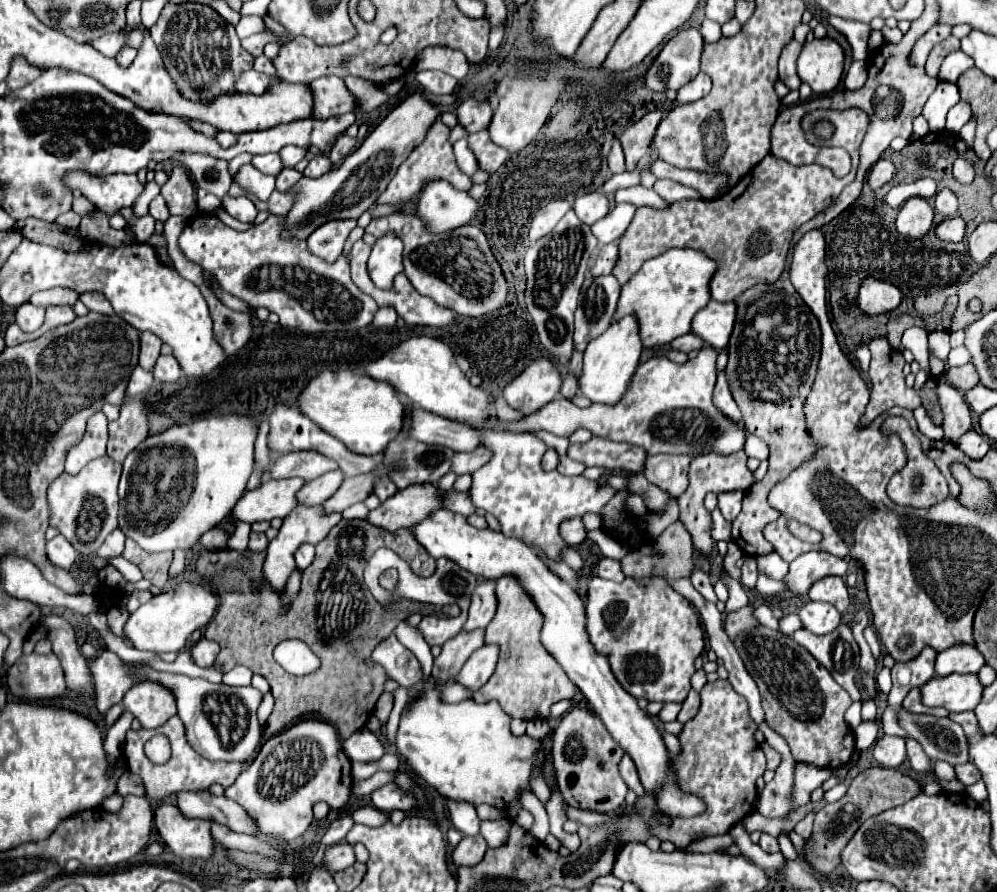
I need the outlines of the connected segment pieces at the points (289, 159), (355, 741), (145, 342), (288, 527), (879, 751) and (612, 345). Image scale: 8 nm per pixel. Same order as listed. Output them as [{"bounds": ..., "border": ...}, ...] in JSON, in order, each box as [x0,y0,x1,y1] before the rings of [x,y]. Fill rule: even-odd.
[{"bounds":[279,145,307,167],"border":[[[287,145],[279,151],[279,157],[283,161],[285,167],[295,167],[303,157],[305,157],[307,149],[301,149],[301,147],[293,147],[293,145]]]},{"bounds":[343,729,385,763],"border":[[[361,729],[361,731],[353,733],[353,737],[343,741],[343,751],[353,763],[355,761],[359,761],[359,763],[379,761],[385,755],[383,745],[369,729]]]},{"bounds":[139,331,161,371],"border":[[[141,331],[139,339],[139,365],[147,371],[153,369],[153,361],[157,361],[161,351],[161,339],[151,331]]]},{"bounds":[263,505,341,595],"border":[[[297,505],[297,509],[293,509],[293,513],[289,513],[289,517],[283,519],[283,527],[279,529],[279,535],[269,543],[267,547],[267,555],[265,555],[265,563],[263,563],[263,579],[265,583],[277,593],[281,595],[285,591],[285,585],[291,577],[293,571],[297,571],[297,565],[295,565],[295,551],[299,545],[303,543],[319,543],[321,539],[327,537],[329,529],[333,525],[337,525],[341,521],[341,513],[327,513],[323,509],[323,505],[313,505],[313,507],[307,507],[307,505]]]},{"bounds":[873,735,907,767],"border":[[[889,735],[879,737],[879,741],[875,743],[875,749],[873,749],[873,757],[877,759],[877,763],[881,767],[899,767],[907,759],[905,739],[889,737]]]},{"bounds":[579,315,643,405],"border":[[[625,315],[619,321],[613,321],[609,329],[597,339],[593,339],[583,353],[583,375],[579,379],[581,395],[591,399],[593,403],[609,403],[609,405],[617,403],[637,369],[641,351],[643,351],[643,341],[639,335],[637,317]]]}]

